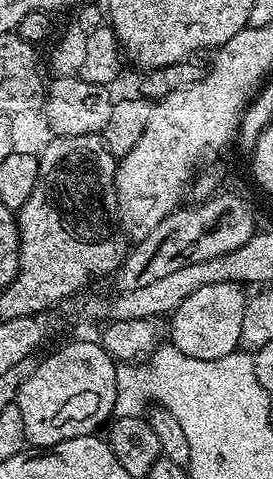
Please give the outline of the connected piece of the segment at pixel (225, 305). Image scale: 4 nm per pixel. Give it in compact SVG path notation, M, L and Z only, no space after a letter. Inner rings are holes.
M216 282L212 286L200 286L200 290L192 290L192 294L188 294L188 298L184 298L184 302L180 302L180 306L169 317L170 323L170 340L175 352L180 356L188 358L204 358L211 360L212 358L224 358L228 354L239 351L241 338L240 330L244 326L244 310L248 299L243 285L234 282Z

